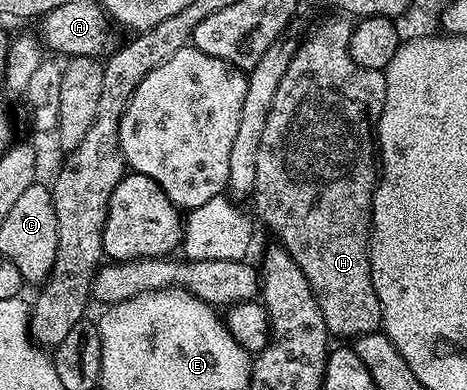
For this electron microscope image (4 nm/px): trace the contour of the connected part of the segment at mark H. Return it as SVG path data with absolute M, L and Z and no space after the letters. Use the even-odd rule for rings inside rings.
M336 16L320 22L316 31L305 42L297 45L294 56L278 84L278 92L274 92L274 104L270 104L270 112L266 116L266 128L262 131L262 144L258 144L258 176L256 177L255 217L268 225L275 241L284 247L284 251L292 257L294 264L302 268L302 276L310 280L310 288L318 300L318 308L322 308L322 316L326 320L329 335L340 337L340 340L355 340L364 334L374 334L381 329L380 305L378 292L374 292L374 284L370 276L370 256L368 242L372 239L372 194L376 191L378 181L378 158L374 153L374 127L380 120L380 113L386 104L386 80L383 70L371 70L354 64L354 56L350 56L350 36L353 23L347 17Z

